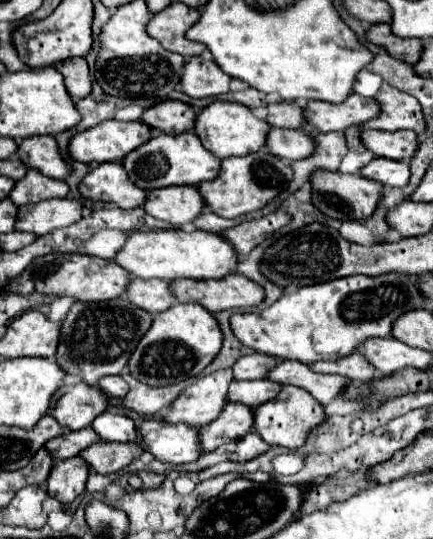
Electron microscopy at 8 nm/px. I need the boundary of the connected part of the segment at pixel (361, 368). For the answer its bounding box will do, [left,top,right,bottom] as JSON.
[311,354,375,382]

